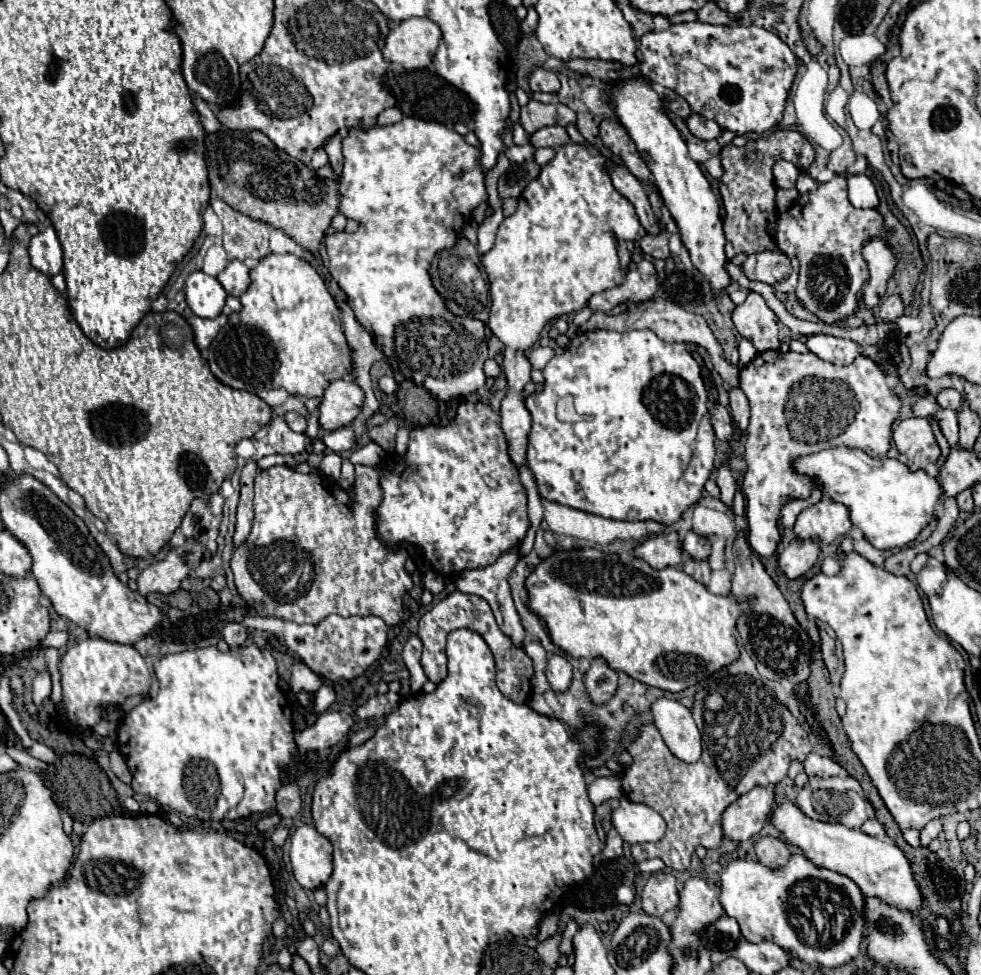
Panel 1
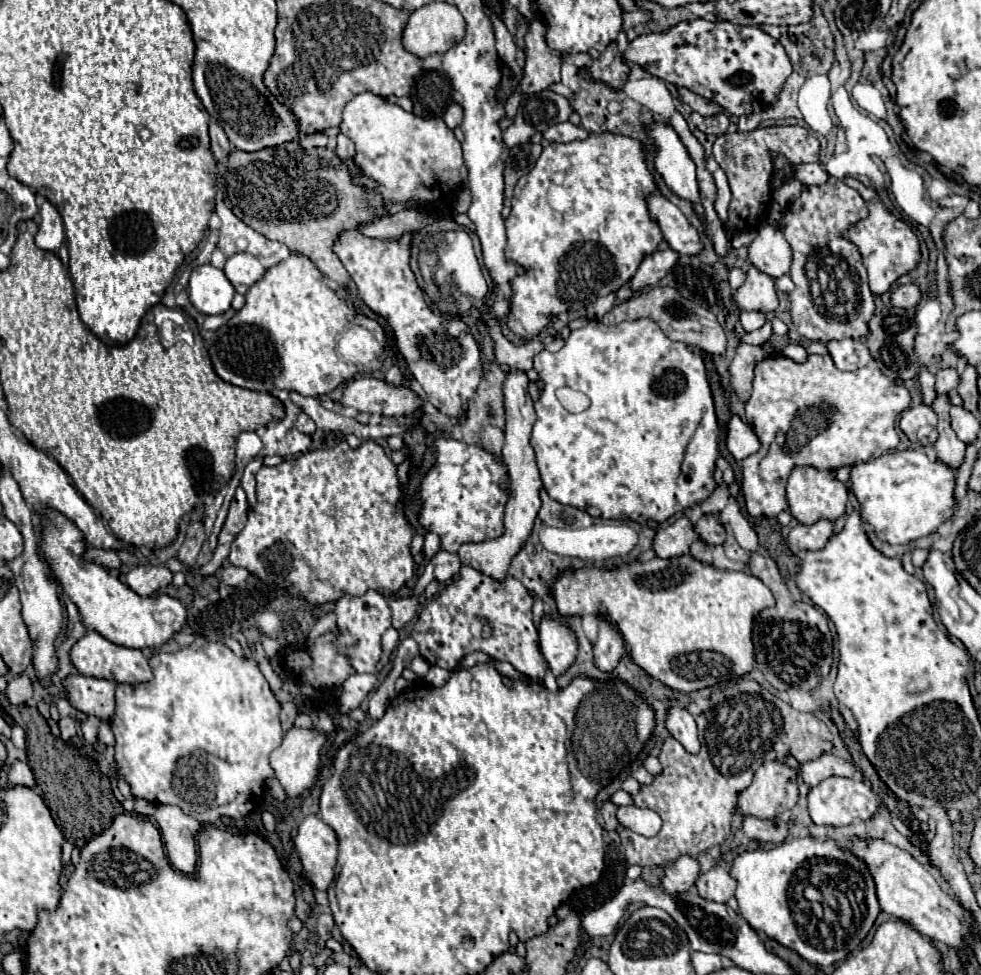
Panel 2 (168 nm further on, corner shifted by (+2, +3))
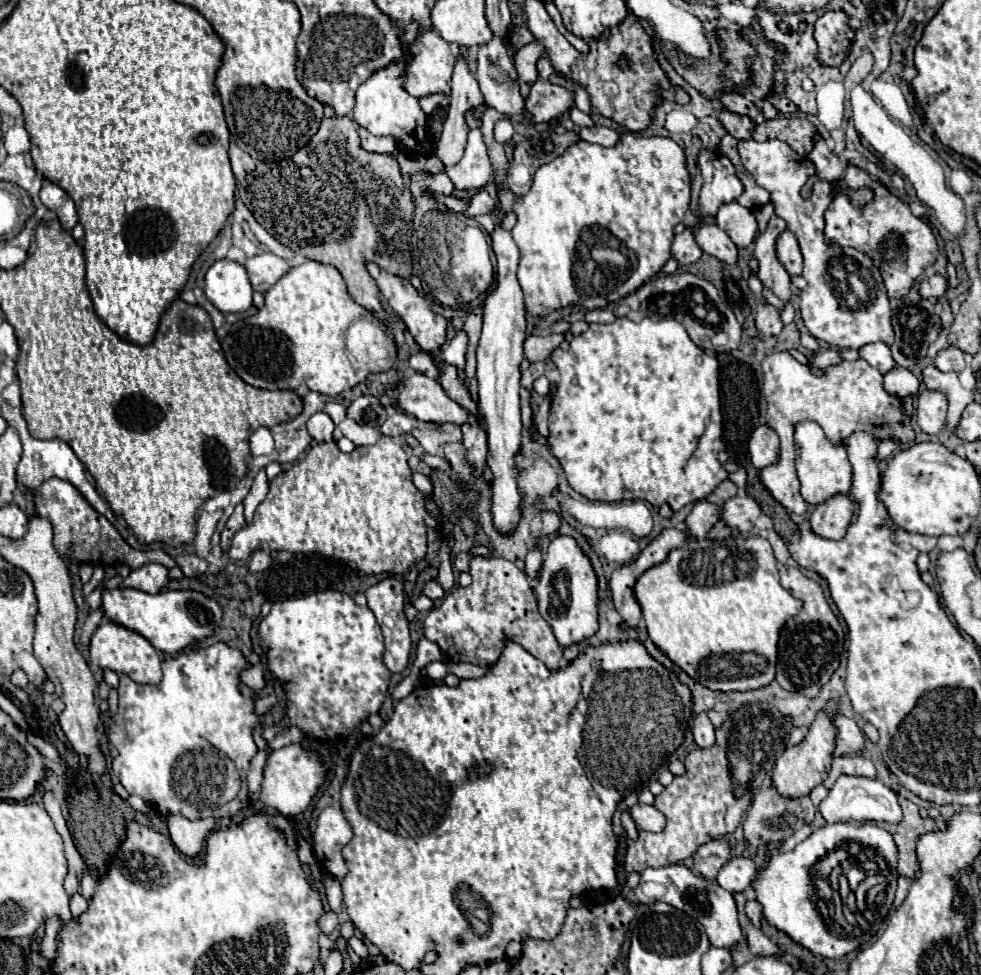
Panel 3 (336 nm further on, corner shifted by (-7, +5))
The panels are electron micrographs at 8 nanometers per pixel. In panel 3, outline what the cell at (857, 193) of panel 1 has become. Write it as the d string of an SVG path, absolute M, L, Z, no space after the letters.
M848 164L844 178L834 184L844 186L846 190L872 190L872 200L864 206L854 206L846 194L836 194L824 212L824 238L830 244L852 246L866 256L880 256L880 272L884 278L884 286L888 290L888 298L902 298L910 292L914 280L936 262L938 258L938 242L932 234L932 228L922 218L916 218L906 202L902 202L896 194L892 194L880 180L872 180L866 170Z

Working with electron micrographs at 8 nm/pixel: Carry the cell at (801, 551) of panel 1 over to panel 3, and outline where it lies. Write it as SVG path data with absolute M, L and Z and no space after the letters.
M850 494L832 496L830 500L824 500L822 504L816 506L816 510L810 516L810 526L818 536L840 540L846 534L852 512L854 512L854 502Z

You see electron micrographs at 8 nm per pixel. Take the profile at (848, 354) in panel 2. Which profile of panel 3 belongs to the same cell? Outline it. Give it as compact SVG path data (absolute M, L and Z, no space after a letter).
M876 342L876 344L868 344L868 346L862 346L860 350L860 356L872 366L872 368L878 368L878 372L886 374L890 372L896 364L894 364L894 358L890 356L890 348L882 342Z

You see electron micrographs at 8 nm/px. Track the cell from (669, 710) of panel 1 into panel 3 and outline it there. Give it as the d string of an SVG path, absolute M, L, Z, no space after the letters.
M698 714L694 718L694 740L700 748L710 748L714 744L714 726L706 714Z

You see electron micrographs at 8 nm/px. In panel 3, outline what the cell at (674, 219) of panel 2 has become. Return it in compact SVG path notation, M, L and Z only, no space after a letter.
M696 222L694 234L696 234L698 246L706 254L710 254L710 256L714 256L714 258L718 258L718 260L722 260L726 264L736 264L736 260L738 260L738 248L728 238L728 234L724 230L720 230L716 224Z

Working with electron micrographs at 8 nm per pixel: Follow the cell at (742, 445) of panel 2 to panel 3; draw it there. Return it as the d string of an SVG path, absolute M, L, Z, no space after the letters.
M758 426L750 436L748 450L750 450L752 464L754 464L756 470L762 470L770 464L776 464L778 452L780 452L778 434L768 426Z

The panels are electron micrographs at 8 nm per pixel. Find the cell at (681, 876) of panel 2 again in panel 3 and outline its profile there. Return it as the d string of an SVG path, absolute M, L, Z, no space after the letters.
M724 838L710 840L696 850L692 870L702 874L706 880L716 880L718 870L728 862L728 858L730 858L730 842Z

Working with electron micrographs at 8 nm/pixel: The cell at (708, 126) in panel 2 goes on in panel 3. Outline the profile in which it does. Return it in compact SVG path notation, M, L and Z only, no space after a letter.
M720 112L720 122L722 126L738 140L748 140L752 138L752 130L754 130L754 122L748 116L740 116L734 112Z

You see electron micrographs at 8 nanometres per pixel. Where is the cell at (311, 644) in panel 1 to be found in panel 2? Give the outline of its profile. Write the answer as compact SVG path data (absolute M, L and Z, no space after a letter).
M367 592L365 596L343 596L335 602L333 608L337 616L337 630L339 636L335 640L335 646L341 654L345 654L355 668L355 672L375 672L375 664L381 658L381 636L391 626L391 610L385 602L385 598L377 592Z

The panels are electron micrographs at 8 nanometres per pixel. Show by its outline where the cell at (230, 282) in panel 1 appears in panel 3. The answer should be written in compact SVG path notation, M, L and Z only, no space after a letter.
M270 252L248 258L248 262L244 266L250 274L250 282L252 282L254 290L258 290L258 292L270 290L290 270L290 264L284 258L274 256Z

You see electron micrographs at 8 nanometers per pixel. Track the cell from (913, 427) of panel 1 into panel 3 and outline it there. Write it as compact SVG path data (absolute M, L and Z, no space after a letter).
M934 390L920 392L916 420L926 434L938 434L946 424L946 396Z

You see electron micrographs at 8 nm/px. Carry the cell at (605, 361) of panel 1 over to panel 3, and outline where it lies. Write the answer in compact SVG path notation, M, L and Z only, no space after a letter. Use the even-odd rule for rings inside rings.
M616 318L616 322L612 324L590 324L590 330L586 330L584 334L572 338L570 342L570 350L554 350L552 360L556 362L558 370L560 370L560 382L558 382L558 390L556 396L552 400L550 406L550 416L548 416L548 426L550 426L550 436L548 436L548 444L550 444L550 452L560 460L564 474L570 482L570 486L580 492L582 496L586 496L588 500L606 500L606 502L618 502L618 500L628 500L628 498L642 498L652 502L652 506L662 506L664 502L668 502L672 506L672 510L680 510L686 504L698 502L702 498L706 498L706 494L710 490L714 490L722 480L722 476L726 474L716 474L716 478L712 478L712 482L694 482L694 474L684 472L684 466L688 462L688 458L692 456L692 452L698 452L698 440L700 436L706 432L706 426L710 422L720 422L722 428L722 413L720 403L720 380L718 380L718 360L706 352L702 352L688 336L688 332L684 330L684 326L676 320L650 320L644 318L642 322L632 322L628 318ZM574 376L578 380L578 384L574 386ZM697 446L697 448L696 448ZM686 479L686 480L684 480ZM676 492L676 494L674 494Z

